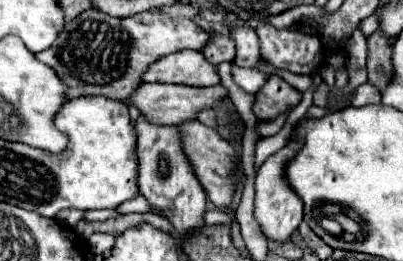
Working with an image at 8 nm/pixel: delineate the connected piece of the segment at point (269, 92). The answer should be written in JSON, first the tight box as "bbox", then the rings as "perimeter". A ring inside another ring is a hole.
{"bbox":[252,76,302,122],"perimeter":[[[270,76],[266,84],[256,92],[252,110],[258,120],[266,122],[276,118],[288,106],[296,106],[300,100],[302,100],[302,94],[296,88],[292,88],[278,76]]]}

